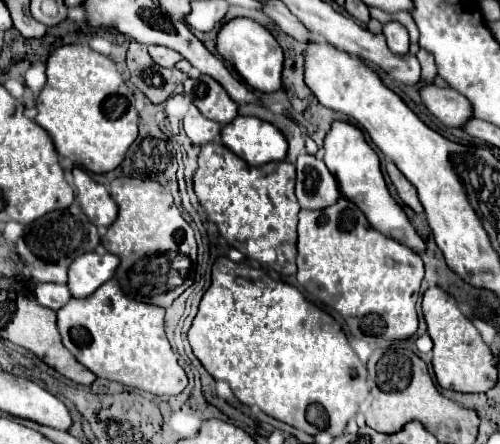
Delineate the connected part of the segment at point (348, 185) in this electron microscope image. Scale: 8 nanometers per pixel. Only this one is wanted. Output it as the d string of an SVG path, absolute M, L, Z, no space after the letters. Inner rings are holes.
M334 121L330 131L324 137L324 163L330 169L330 173L334 173L334 177L338 179L340 191L346 199L354 201L366 215L366 219L370 221L370 225L374 229L378 229L380 233L384 233L390 239L400 241L402 245L408 245L414 251L424 251L424 241L418 237L418 233L414 231L414 227L410 225L408 217L402 213L400 205L390 197L382 171L380 171L380 159L376 155L376 151L366 143L364 133L346 121Z

